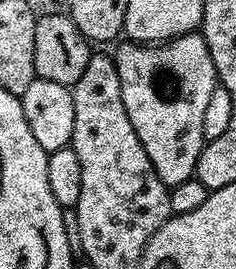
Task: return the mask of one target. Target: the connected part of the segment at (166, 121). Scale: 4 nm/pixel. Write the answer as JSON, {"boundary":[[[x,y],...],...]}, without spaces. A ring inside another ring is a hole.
{"boundary":[[[190,33],[156,43],[125,41],[118,49],[117,55],[112,56],[112,60],[119,73],[119,85],[127,117],[131,117],[131,125],[135,125],[139,141],[143,149],[147,149],[147,157],[151,157],[155,165],[155,173],[159,173],[165,186],[170,189],[194,178],[201,148],[206,144],[203,135],[203,113],[206,112],[212,91],[219,85],[211,53],[207,53],[205,38],[200,33]]]}

